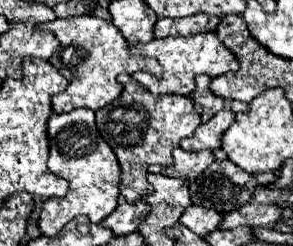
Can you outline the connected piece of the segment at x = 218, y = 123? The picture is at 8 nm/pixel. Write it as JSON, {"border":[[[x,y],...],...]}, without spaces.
{"border":[[[220,111],[216,113],[208,123],[200,125],[192,137],[184,137],[180,141],[180,147],[184,151],[200,151],[200,149],[220,149],[220,135],[232,125],[234,113],[232,111]]]}

